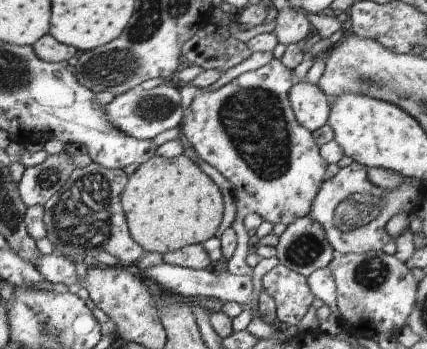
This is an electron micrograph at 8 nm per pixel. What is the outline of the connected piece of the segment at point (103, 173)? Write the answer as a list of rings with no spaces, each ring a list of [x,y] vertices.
[[[94,162],[70,173],[58,193],[43,205],[46,237],[54,245],[55,253],[73,259],[76,255],[85,258],[106,252],[118,259],[120,267],[135,267],[145,251],[132,239],[120,201],[128,177],[123,170],[108,169]]]

